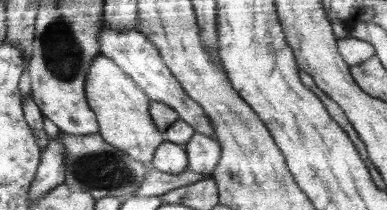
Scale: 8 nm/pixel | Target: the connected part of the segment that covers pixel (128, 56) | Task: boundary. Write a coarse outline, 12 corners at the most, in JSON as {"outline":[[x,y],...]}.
{"outline":[[138,29],[101,30],[101,54],[152,101],[214,138],[207,111]]}

